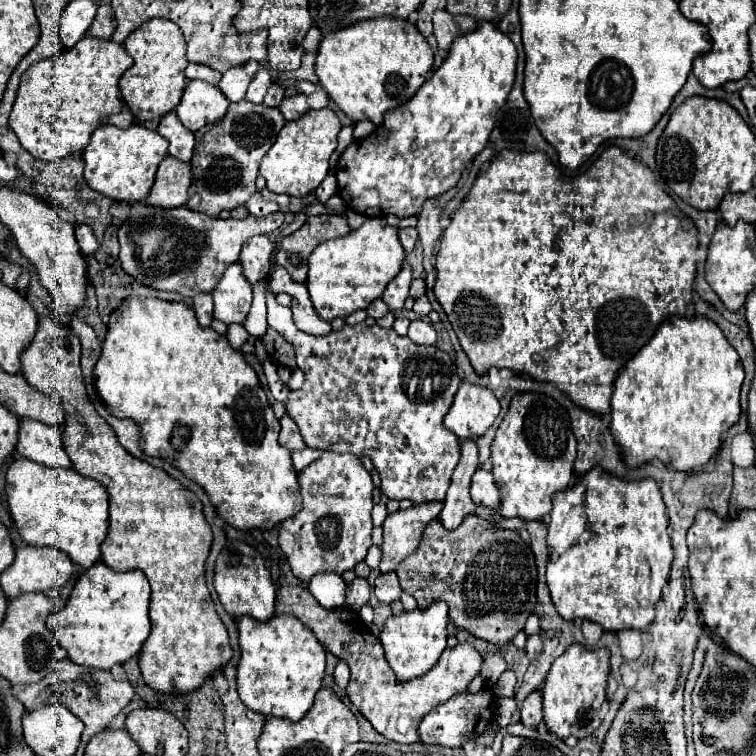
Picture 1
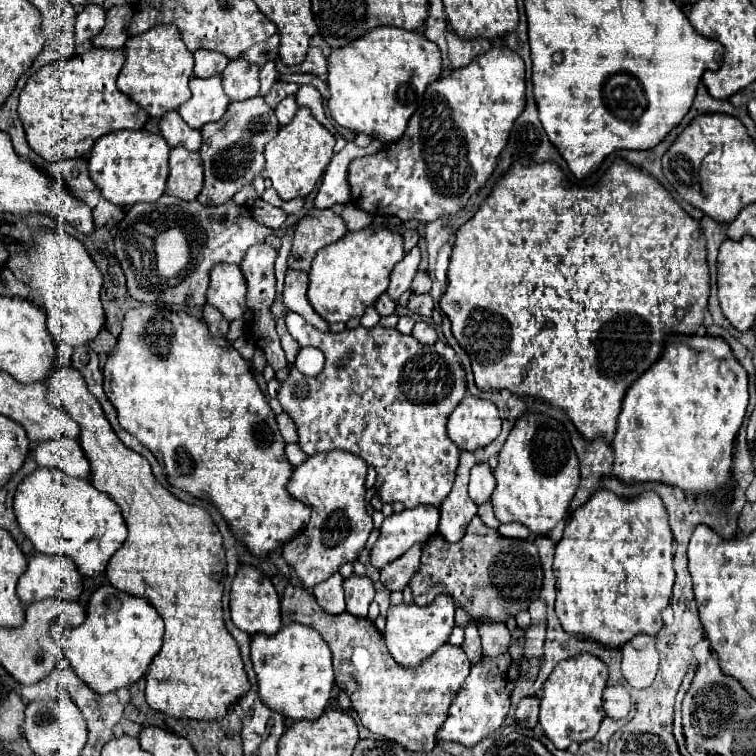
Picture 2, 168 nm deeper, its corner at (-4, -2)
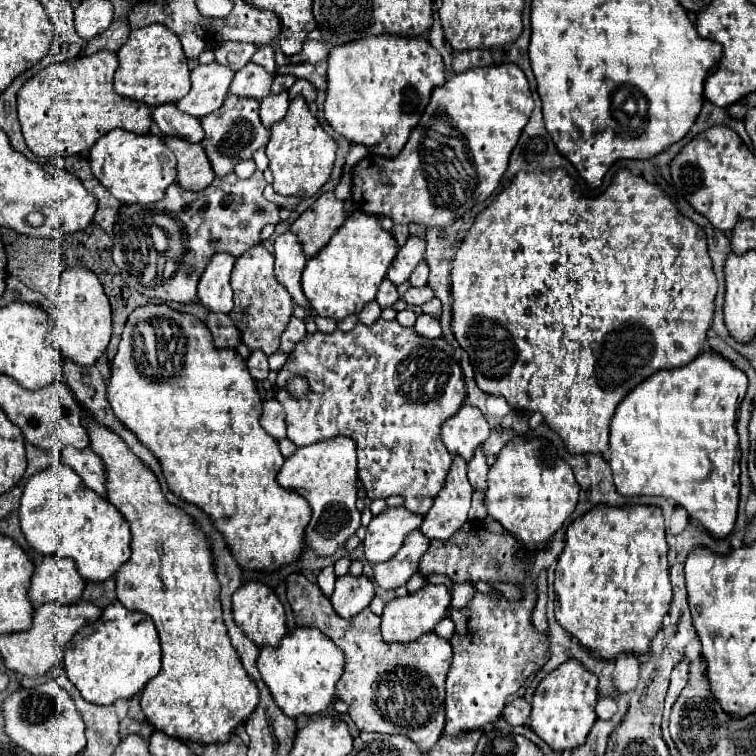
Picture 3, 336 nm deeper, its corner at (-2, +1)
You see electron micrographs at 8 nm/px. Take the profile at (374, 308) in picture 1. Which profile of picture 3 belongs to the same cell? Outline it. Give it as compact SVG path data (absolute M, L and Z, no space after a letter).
M384 280L378 294L376 294L376 302L380 304L380 308L390 308L396 300L398 300L398 292L396 292L396 286L390 284L390 280Z

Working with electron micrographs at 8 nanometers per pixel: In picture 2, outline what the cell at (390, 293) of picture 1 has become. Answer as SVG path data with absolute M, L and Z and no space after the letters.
M414 247L410 253L406 253L406 257L396 263L396 267L390 273L390 287L388 287L388 295L396 301L404 291L410 289L410 283L418 271L418 263L420 263L420 249Z

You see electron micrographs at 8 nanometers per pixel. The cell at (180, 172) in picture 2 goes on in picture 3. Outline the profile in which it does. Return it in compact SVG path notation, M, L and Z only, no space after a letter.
M168 136L164 142L178 158L176 182L184 190L192 190L192 192L202 190L214 180L210 162L206 160L206 154L202 152L200 144L192 144L192 142L176 138L176 136Z

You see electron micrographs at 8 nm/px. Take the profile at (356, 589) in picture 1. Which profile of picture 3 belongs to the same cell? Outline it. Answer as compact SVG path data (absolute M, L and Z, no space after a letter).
M346 574L338 578L336 590L330 596L334 610L344 618L352 618L358 612L362 612L372 598L374 598L374 586L364 574L362 576Z

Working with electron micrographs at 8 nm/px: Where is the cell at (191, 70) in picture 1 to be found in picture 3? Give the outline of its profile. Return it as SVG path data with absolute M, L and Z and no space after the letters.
M188 32L186 36L180 36L180 42L182 42L184 54L188 58L198 58L204 52L204 42L198 36L194 36L192 32Z

